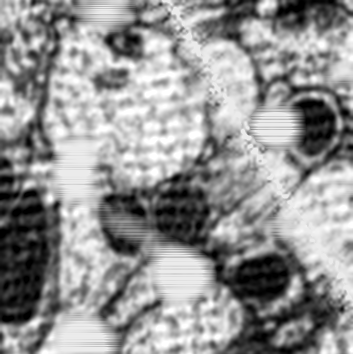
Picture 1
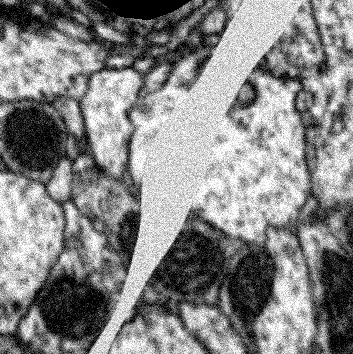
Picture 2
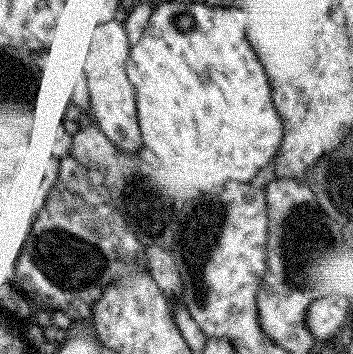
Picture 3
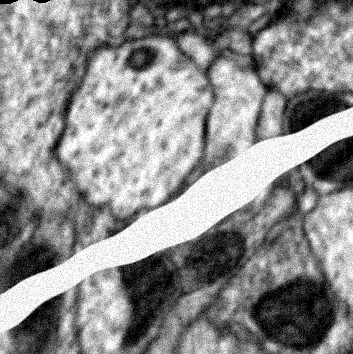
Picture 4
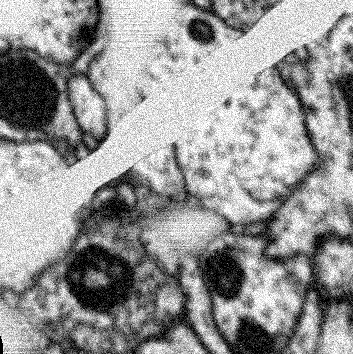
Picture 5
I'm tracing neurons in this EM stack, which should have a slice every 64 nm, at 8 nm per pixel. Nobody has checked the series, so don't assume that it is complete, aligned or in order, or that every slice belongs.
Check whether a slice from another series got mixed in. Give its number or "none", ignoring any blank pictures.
none

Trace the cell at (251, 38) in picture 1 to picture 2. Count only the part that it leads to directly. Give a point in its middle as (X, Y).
(37, 61)

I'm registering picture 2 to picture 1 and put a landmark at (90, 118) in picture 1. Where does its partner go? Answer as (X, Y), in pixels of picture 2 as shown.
(275, 174)

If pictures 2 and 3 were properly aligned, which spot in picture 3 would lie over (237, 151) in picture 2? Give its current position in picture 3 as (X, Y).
(182, 84)

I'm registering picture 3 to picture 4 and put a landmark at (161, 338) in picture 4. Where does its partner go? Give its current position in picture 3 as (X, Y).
(178, 306)

